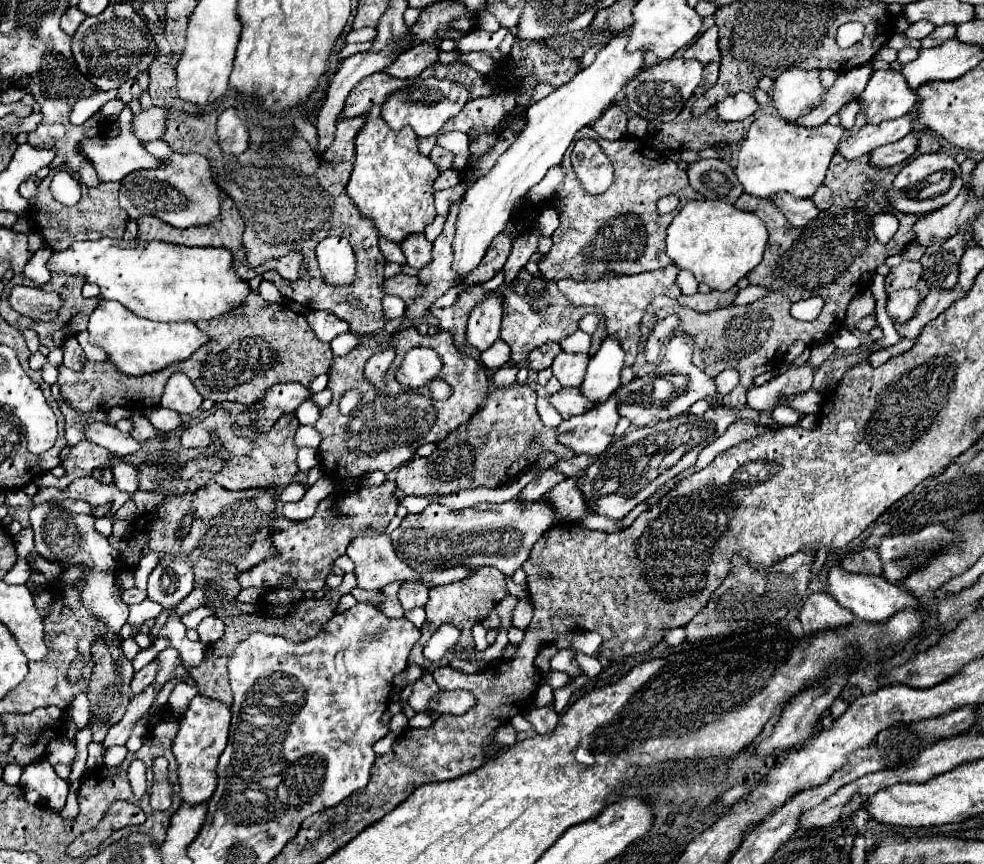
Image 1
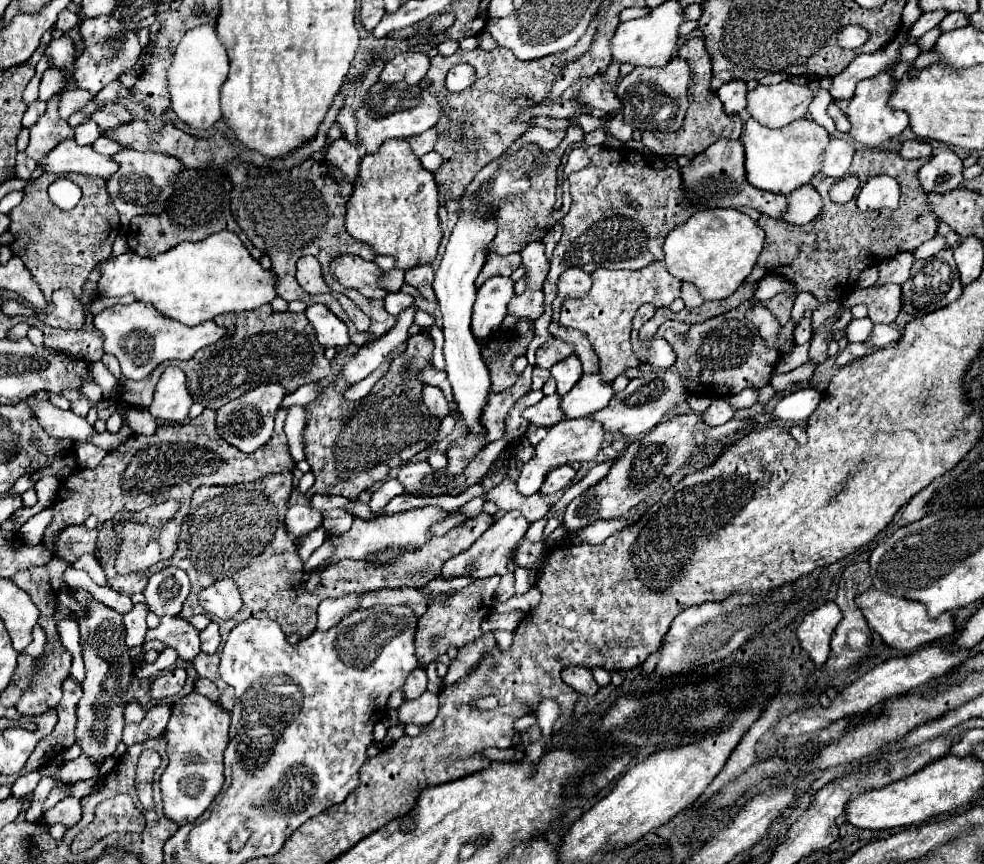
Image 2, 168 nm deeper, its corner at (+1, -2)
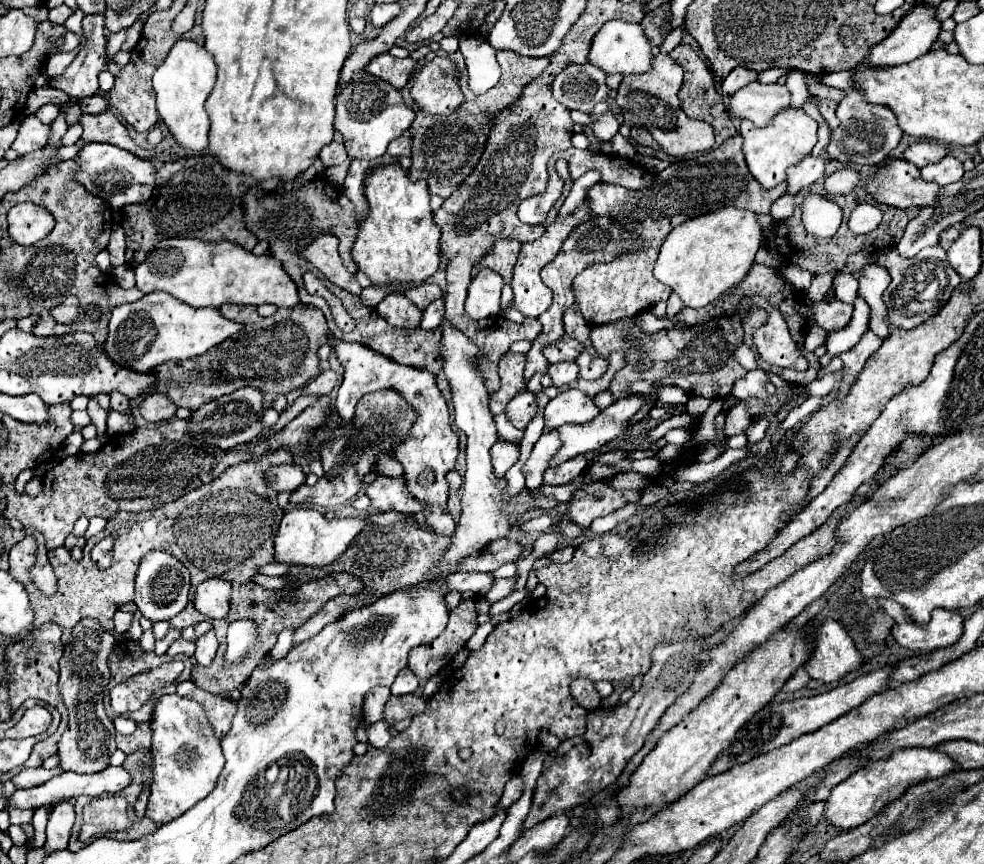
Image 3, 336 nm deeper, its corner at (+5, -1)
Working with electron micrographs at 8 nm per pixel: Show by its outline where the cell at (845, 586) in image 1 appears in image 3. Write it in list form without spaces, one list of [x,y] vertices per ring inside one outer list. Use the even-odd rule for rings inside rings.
[[[880,600],[878,604],[896,620],[892,636],[900,646],[908,650],[932,652],[958,642],[962,636],[964,620],[956,610],[938,608],[934,610],[934,618],[928,622],[928,626],[918,626],[908,620],[904,608],[900,608],[896,602]]]

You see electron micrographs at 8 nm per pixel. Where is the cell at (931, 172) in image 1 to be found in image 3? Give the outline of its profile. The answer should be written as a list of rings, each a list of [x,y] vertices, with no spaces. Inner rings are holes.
[[[946,156],[938,164],[928,164],[920,172],[922,172],[922,178],[924,180],[936,182],[938,186],[946,186],[946,184],[952,184],[952,182],[958,182],[964,176],[962,162],[956,160],[954,156]]]

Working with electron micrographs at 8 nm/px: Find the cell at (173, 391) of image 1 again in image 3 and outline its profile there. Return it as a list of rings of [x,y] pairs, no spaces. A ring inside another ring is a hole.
[[[160,392],[150,394],[140,404],[140,414],[148,422],[170,420],[170,418],[174,418],[174,412],[176,412],[174,402],[170,402],[170,398],[166,398],[166,394],[160,394]]]

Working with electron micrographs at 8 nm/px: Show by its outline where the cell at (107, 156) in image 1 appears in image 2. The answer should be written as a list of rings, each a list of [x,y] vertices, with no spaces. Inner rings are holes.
[[[74,139],[62,141],[54,151],[46,155],[44,171],[62,173],[82,173],[90,177],[110,179],[120,169],[120,165],[110,155],[100,155],[92,145],[78,145]]]

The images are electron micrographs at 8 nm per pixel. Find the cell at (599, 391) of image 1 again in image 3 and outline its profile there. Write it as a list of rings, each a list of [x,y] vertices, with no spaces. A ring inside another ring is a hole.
[[[568,390],[552,398],[544,408],[544,424],[548,430],[554,430],[562,424],[584,424],[590,422],[600,408],[580,390]]]

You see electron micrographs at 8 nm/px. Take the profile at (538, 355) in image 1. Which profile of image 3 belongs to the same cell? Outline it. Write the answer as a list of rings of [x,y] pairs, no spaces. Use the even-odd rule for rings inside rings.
[[[564,334],[558,342],[554,342],[554,344],[550,344],[546,348],[546,358],[548,358],[550,364],[574,362],[582,350],[584,350],[584,346],[578,340],[574,340],[568,334]]]

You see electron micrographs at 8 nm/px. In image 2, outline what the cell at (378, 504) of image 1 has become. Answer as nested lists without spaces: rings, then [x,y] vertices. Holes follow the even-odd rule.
[[[388,479],[388,481],[384,481],[374,493],[372,493],[372,499],[370,499],[370,503],[368,503],[368,507],[372,509],[372,511],[382,511],[382,507],[392,499],[392,497],[396,497],[396,495],[400,495],[400,493],[404,493],[404,487],[400,485],[400,481],[398,479]]]

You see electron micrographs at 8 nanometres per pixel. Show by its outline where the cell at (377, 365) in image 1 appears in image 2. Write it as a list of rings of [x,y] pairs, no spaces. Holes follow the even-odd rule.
[[[416,305],[404,309],[400,315],[398,315],[398,321],[396,325],[382,337],[366,343],[364,347],[360,347],[358,355],[352,355],[346,365],[344,365],[344,379],[354,385],[362,379],[366,379],[372,371],[376,371],[386,359],[390,353],[394,353],[406,339],[408,339],[408,329],[410,325],[414,323],[414,313],[416,313]]]

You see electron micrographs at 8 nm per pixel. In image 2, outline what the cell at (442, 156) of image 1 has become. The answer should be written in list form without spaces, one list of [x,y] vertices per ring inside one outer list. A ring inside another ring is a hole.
[[[596,15],[592,19],[590,27],[586,29],[582,39],[574,47],[548,55],[548,57],[542,57],[538,61],[534,61],[534,59],[520,61],[508,49],[484,51],[480,47],[472,49],[472,51],[458,49],[450,57],[442,57],[442,55],[432,57],[432,65],[424,77],[424,79],[430,79],[430,83],[422,81],[422,87],[442,99],[442,119],[440,119],[440,123],[436,123],[436,129],[440,135],[438,135],[438,143],[434,147],[444,157],[442,167],[436,171],[438,187],[446,185],[450,189],[450,197],[460,199],[464,195],[466,185],[474,179],[474,175],[486,163],[490,163],[492,159],[502,155],[526,131],[526,129],[512,129],[510,123],[514,121],[514,117],[520,111],[524,111],[526,107],[534,107],[542,99],[546,99],[552,91],[556,77],[564,69],[564,65],[580,59],[592,47],[592,41],[598,33],[598,23],[600,23],[598,17],[600,15]],[[458,63],[468,63],[476,69],[476,83],[466,91],[450,93],[444,85],[444,79],[446,79],[446,73]],[[462,121],[466,123],[466,129],[460,129]]]

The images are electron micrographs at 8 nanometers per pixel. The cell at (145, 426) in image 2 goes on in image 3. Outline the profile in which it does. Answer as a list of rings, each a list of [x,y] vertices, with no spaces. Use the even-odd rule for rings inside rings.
[[[114,410],[108,412],[108,434],[110,436],[128,432],[128,428],[130,428],[130,418],[126,414],[120,414],[120,412],[114,412]]]

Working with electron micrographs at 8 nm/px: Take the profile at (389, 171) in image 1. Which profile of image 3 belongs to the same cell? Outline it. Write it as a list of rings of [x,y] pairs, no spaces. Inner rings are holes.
[[[390,164],[370,170],[364,186],[370,214],[366,222],[358,226],[358,238],[352,248],[352,258],[358,264],[358,270],[376,286],[388,286],[394,282],[422,284],[440,264],[440,230],[432,218],[426,182],[410,182],[408,174],[398,164]]]

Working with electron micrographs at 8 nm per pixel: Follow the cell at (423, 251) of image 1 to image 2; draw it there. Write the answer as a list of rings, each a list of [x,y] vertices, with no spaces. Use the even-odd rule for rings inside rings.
[[[430,263],[426,265],[416,265],[406,271],[406,283],[416,287],[424,299],[434,301],[434,291],[432,291],[432,281],[434,281],[434,269]]]

